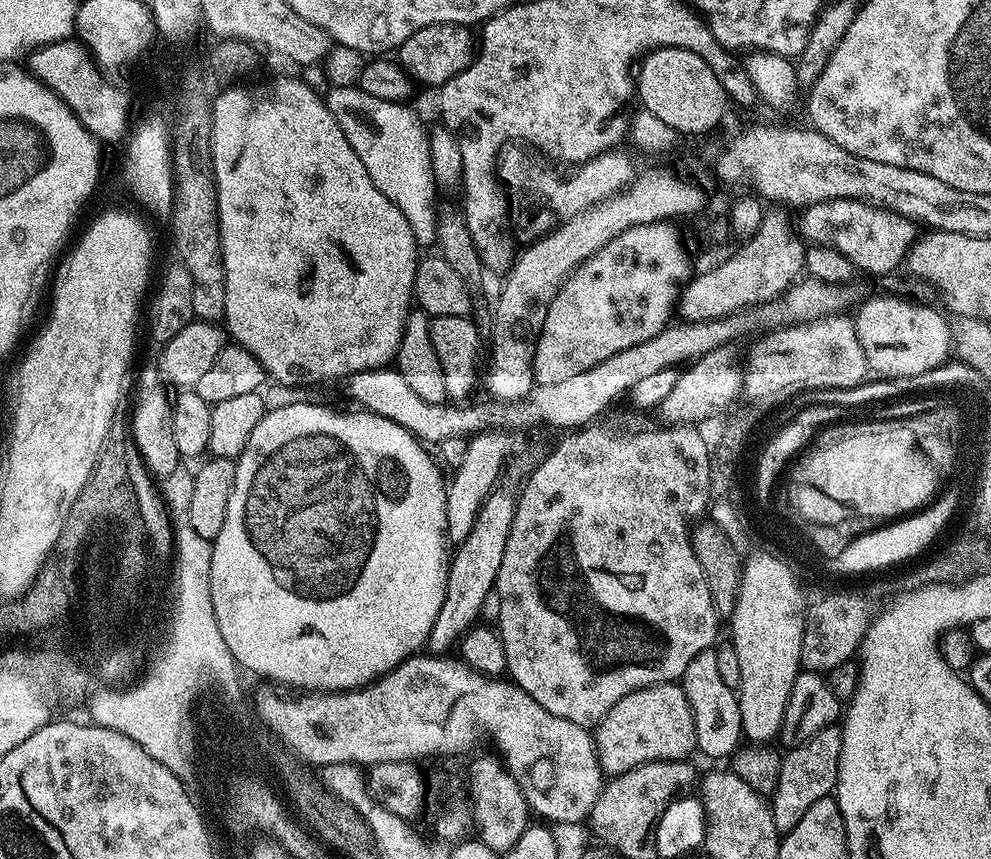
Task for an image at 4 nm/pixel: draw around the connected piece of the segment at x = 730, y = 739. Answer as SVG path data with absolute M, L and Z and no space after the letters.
M715 647L698 654L694 662L686 666L682 687L686 694L686 702L690 702L699 755L713 756L716 760L722 759L723 756L731 757L742 744L742 714L737 693L728 688L726 682L722 682L721 676L718 675Z

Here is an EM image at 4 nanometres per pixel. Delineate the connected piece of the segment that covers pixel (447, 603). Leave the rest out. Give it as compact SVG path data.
M493 490L486 502L478 510L478 518L474 522L474 530L462 543L455 545L448 566L448 582L446 598L442 602L442 610L438 610L438 618L428 635L427 651L434 656L444 656L457 647L464 639L468 629L477 623L480 611L484 608L488 596L493 595L496 586L496 575L502 566L502 554L506 554L506 538L510 538L510 526L514 522L516 500L503 496L500 490Z

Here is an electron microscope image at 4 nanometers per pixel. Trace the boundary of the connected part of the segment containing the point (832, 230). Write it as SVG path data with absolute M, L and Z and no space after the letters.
M838 198L818 202L803 209L801 216L804 217L798 220L798 224L809 241L812 239L812 242L821 242L823 245L837 248L852 263L853 269L860 271L861 268L874 276L892 272L899 264L901 266L909 248L918 239L917 225L913 221L867 200Z

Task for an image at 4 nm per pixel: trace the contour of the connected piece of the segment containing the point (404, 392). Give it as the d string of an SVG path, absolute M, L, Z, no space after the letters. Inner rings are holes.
M391 367L378 368L370 372L359 372L357 376L347 381L348 392L354 396L363 409L372 411L382 418L390 418L398 422L406 431L412 433L421 442L443 442L448 438L460 436L475 436L477 433L487 430L494 430L496 422L496 400L486 400L482 405L476 404L473 407L460 408L452 406L450 402L443 404L431 404L422 402L402 374Z

